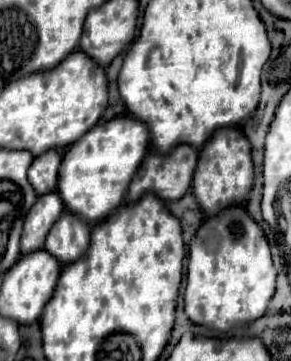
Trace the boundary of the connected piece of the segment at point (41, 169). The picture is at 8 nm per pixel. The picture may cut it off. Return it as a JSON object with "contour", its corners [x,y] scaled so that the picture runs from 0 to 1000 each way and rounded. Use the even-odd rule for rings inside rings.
{"contour":[[[172,416],[172,427],[144,427],[144,438],[117,438],[96,471],[96,504],[110,510],[131,543],[192,526],[206,449],[213,449],[213,427],[199,416]]]}

